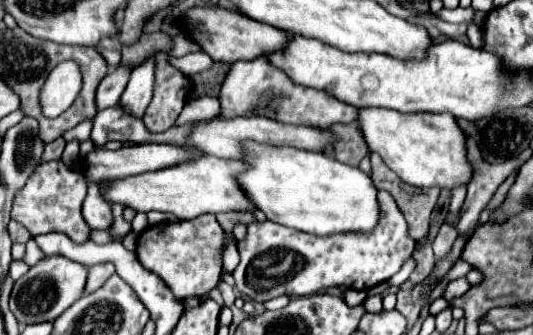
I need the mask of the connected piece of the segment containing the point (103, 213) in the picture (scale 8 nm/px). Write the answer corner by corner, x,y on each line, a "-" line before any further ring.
90,183
88,185
88,195
84,199
84,207
82,207
82,215
86,219
86,223
92,229
104,229
110,231
112,225
112,209
106,201
102,201
102,197
98,195
98,185

